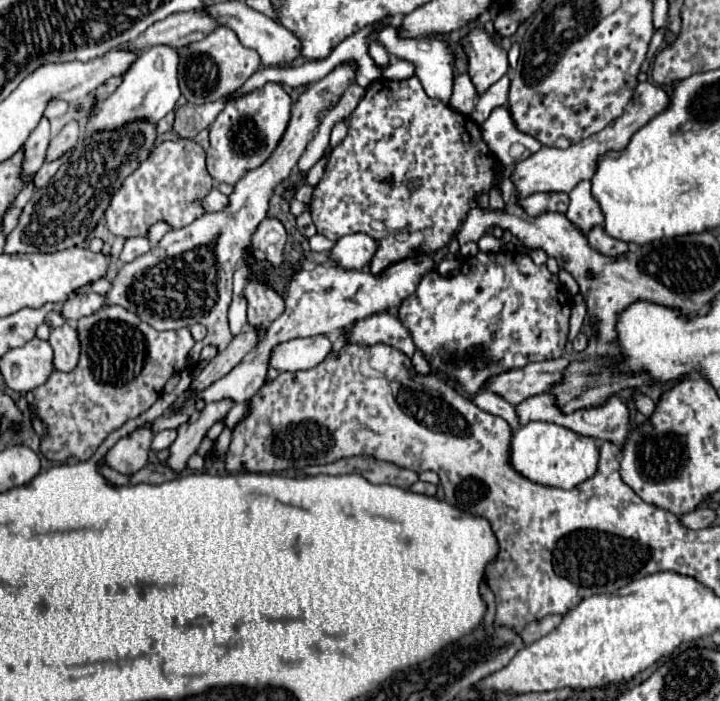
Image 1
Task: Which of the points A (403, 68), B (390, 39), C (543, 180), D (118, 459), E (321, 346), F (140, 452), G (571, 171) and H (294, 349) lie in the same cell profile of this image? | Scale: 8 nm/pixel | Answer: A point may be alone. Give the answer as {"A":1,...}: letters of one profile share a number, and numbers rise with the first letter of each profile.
{"A":1,"B":2,"C":3,"D":4,"E":5,"F":4,"G":3,"H":5}

